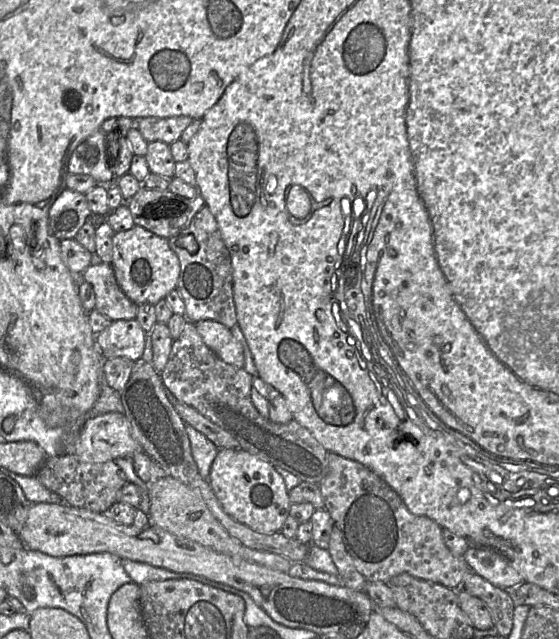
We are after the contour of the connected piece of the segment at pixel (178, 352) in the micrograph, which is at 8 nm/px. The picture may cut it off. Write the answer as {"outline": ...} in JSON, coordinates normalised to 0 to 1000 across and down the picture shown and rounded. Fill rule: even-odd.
{"outline":[[[335,501],[326,513],[322,526],[311,532],[301,568],[288,582],[288,592],[295,606],[313,623],[351,640],[379,662],[386,664],[415,681],[431,703],[479,723],[492,732],[504,732],[542,754],[571,757],[585,742],[585,706],[558,682],[558,679],[526,656],[512,664],[490,662],[472,654],[456,638],[449,610],[453,607],[453,588],[436,576],[424,576],[401,567],[363,534],[352,518],[349,505]]]}

